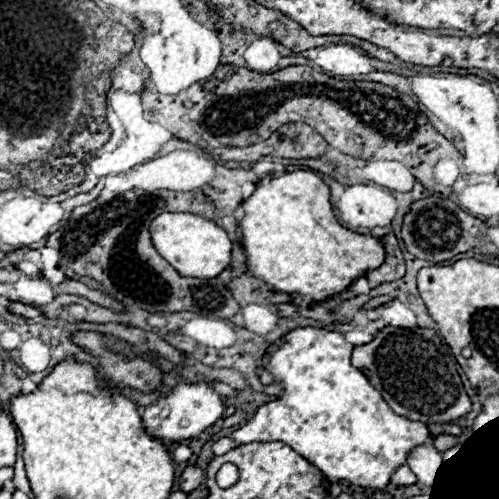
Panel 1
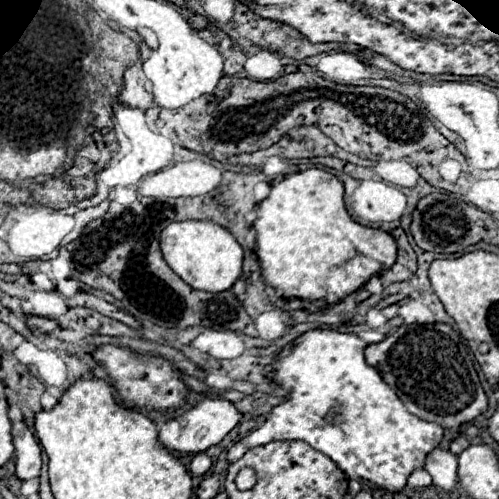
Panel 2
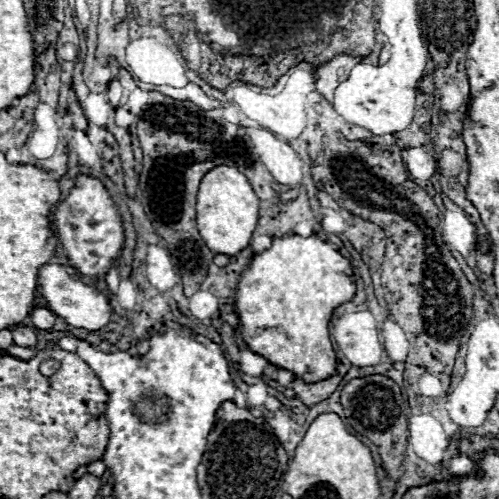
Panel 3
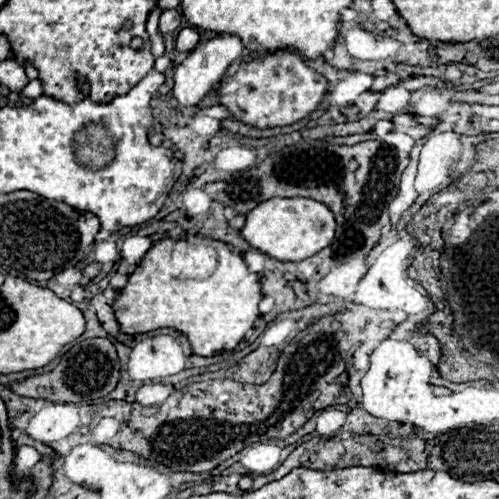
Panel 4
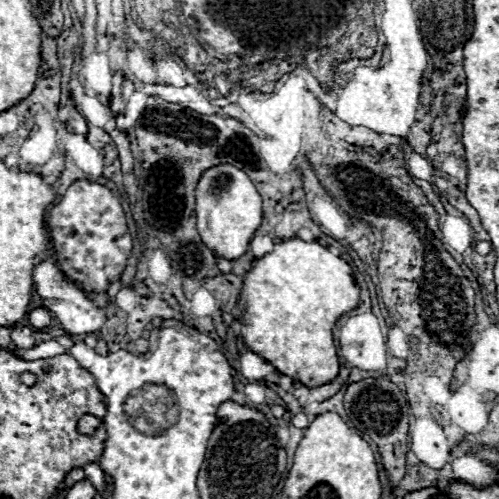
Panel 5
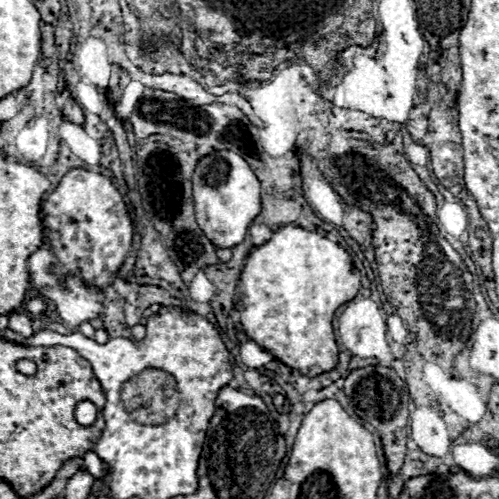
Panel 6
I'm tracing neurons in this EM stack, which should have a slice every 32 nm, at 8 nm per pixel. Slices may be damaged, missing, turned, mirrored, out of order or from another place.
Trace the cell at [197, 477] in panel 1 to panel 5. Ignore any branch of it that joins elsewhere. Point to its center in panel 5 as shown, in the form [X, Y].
[23, 338]

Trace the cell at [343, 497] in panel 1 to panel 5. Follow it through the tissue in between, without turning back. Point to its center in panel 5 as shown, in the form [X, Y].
[80, 497]

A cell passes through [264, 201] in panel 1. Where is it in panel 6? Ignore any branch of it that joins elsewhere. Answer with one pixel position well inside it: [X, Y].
[290, 286]

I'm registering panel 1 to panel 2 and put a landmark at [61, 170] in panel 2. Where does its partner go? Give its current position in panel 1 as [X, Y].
[54, 159]

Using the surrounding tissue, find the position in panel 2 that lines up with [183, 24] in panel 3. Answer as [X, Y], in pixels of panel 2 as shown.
[23, 190]

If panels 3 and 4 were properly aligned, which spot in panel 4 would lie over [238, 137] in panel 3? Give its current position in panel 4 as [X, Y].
[362, 241]

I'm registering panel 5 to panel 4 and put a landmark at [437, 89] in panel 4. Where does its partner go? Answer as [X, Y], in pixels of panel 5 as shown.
[83, 67]

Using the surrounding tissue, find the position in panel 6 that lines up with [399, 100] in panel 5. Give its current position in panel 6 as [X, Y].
[396, 86]

